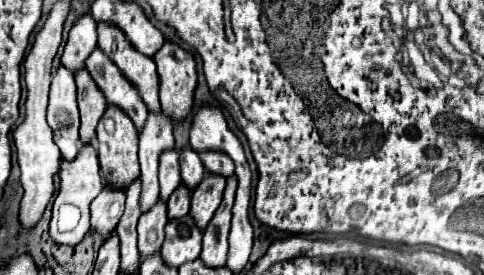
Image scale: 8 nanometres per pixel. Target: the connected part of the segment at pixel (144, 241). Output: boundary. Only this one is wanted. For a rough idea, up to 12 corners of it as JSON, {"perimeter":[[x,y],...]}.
{"perimeter":[[161,200],[141,214],[139,252],[143,258],[161,250],[167,206]]}

